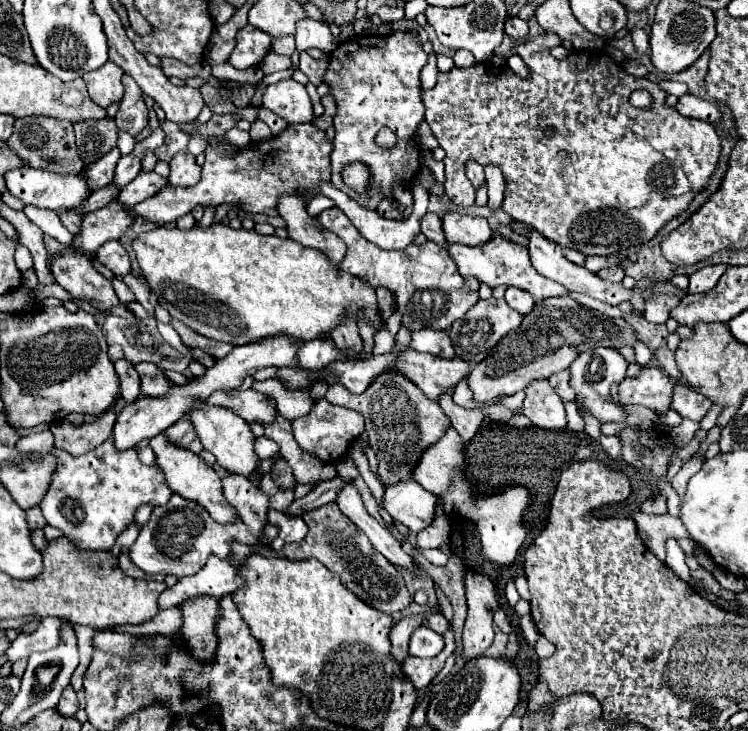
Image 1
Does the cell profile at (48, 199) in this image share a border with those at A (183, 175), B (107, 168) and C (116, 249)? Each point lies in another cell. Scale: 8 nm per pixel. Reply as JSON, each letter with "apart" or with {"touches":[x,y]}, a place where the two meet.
{"A":"apart","B":{"touches":[86,183]},"C":"apart"}

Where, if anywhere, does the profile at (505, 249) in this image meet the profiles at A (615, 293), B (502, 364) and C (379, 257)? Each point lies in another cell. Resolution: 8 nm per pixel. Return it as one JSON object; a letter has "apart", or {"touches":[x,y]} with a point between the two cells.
{"A":{"touches":[543,274]},"B":{"touches":[552,296]},"C":{"touches":[457,268]}}

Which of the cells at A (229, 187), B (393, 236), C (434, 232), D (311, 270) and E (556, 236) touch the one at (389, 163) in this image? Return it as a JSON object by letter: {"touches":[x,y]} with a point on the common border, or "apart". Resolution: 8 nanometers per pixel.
{"A":{"touches":[330,162]},"B":{"touches":[352,198]},"C":"apart","D":"apart","E":{"touches":[423,105]}}

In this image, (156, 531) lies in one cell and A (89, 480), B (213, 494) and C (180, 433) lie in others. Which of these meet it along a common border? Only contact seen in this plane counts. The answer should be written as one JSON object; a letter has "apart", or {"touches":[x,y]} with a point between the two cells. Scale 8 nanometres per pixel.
{"A":{"touches":[165,504]},"B":{"touches":[205,509]},"C":"apart"}

